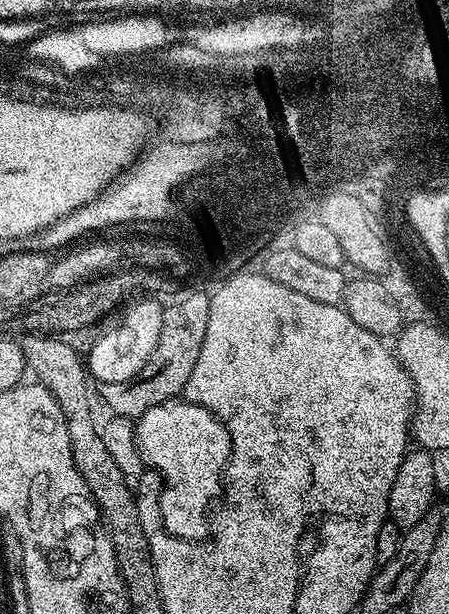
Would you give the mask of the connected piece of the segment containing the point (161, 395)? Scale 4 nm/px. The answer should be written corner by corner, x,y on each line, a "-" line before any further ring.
180,297
168,300
168,307
162,343
158,344
155,353
157,362
150,362
150,366
146,366
146,374
142,373
142,383
138,380
136,386
130,386
130,390
124,390
122,384
105,384
106,402
114,414
137,420
156,404
164,404
164,400
177,398
185,391
182,382
185,382
190,366
193,366
202,330
205,329
206,302
196,297

